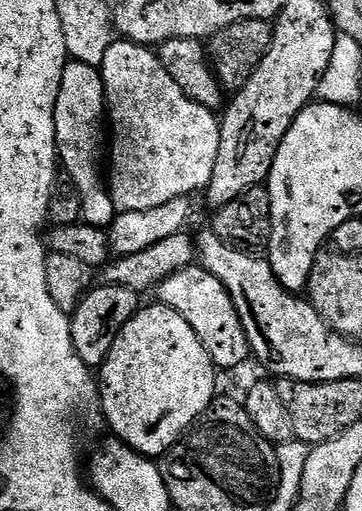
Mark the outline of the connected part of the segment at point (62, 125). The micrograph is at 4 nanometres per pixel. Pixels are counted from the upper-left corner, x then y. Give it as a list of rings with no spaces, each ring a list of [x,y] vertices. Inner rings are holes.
[[[70,60],[64,66],[58,100],[55,101],[55,140],[57,157],[63,173],[69,178],[81,202],[81,219],[89,226],[106,230],[118,213],[106,185],[106,170],[102,158],[106,156],[106,109],[104,81],[97,67]]]

